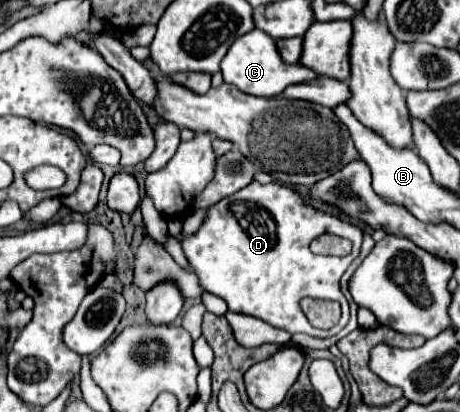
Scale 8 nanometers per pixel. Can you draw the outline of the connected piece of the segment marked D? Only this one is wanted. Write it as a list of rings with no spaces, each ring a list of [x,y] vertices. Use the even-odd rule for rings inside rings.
[[[255,181],[255,183],[247,185],[245,189],[237,191],[235,195],[229,195],[229,197],[221,199],[219,203],[215,203],[213,207],[209,207],[207,217],[205,217],[203,225],[199,227],[199,231],[193,233],[191,237],[185,237],[181,241],[181,247],[183,247],[183,253],[185,253],[193,273],[199,277],[199,285],[205,287],[205,291],[221,297],[229,305],[229,311],[253,315],[253,317],[263,319],[265,323],[269,323],[273,327],[289,331],[289,333],[307,333],[313,337],[331,337],[331,335],[339,333],[349,321],[349,305],[347,305],[345,295],[341,293],[341,277],[347,271],[347,267],[355,261],[355,257],[359,255],[361,241],[363,241],[363,231],[359,229],[359,225],[355,225],[353,221],[341,219],[329,211],[315,209],[293,187],[287,187],[283,183],[263,185],[263,183]],[[323,233],[331,233],[331,235],[339,235],[339,237],[349,239],[353,243],[351,255],[347,255],[347,257],[313,255],[309,251],[309,243]],[[303,297],[337,299],[341,303],[341,309],[343,309],[343,315],[341,315],[337,327],[333,327],[329,331],[315,329],[299,307],[299,301]]]

